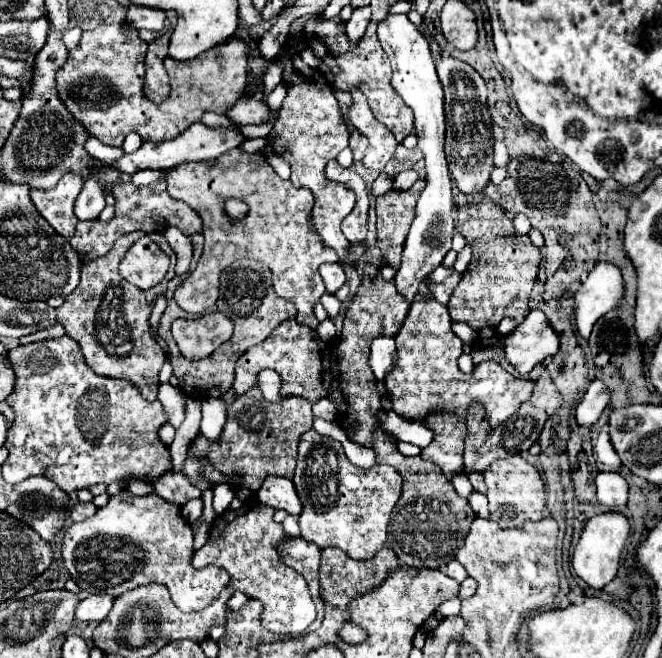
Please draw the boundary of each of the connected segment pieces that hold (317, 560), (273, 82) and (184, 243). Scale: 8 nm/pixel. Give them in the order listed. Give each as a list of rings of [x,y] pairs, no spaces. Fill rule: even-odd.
[[[287,537],[283,545],[279,545],[281,557],[285,565],[297,569],[307,583],[313,583],[313,599],[319,601],[319,621],[323,619],[325,603],[319,597],[319,565],[321,565],[321,549],[309,541]]]
[[[271,67],[265,75],[263,75],[263,81],[261,81],[261,93],[263,93],[263,101],[265,97],[269,95],[269,91],[273,91],[279,83],[281,83],[281,69],[279,67]]]
[[[167,227],[163,231],[167,243],[171,245],[171,249],[177,255],[177,263],[175,263],[175,275],[183,275],[187,273],[189,265],[191,265],[191,255],[193,255],[193,247],[191,247],[191,239],[185,237],[177,227]]]

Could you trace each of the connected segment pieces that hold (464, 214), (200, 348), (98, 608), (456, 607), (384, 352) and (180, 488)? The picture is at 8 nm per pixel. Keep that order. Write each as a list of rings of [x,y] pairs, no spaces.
[[[481,201],[457,211],[459,231],[473,247],[473,259],[463,273],[461,283],[455,287],[447,309],[453,321],[463,321],[473,329],[483,325],[497,327],[503,317],[515,317],[519,323],[525,319],[531,289],[537,281],[541,265],[541,249],[535,247],[527,235],[515,233],[515,227],[505,213],[491,201]]]
[[[207,313],[198,319],[175,319],[172,335],[183,357],[203,359],[233,335],[233,321],[223,313]]]
[[[85,595],[75,611],[77,621],[103,621],[113,607],[113,597],[105,595]]]
[[[455,598],[452,600],[447,600],[441,604],[439,611],[447,617],[447,615],[459,615],[461,609],[461,599]]]
[[[377,337],[371,343],[371,357],[369,357],[369,365],[371,365],[373,375],[377,379],[385,379],[389,369],[393,369],[395,357],[397,357],[395,339],[393,337]]]
[[[165,473],[157,485],[153,485],[155,493],[167,501],[173,501],[177,505],[185,505],[189,499],[199,497],[201,489],[195,487],[183,473]]]

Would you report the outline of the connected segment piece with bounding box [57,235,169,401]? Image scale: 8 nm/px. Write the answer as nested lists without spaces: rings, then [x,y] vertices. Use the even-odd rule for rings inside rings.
[[[129,235],[119,237],[113,245],[113,249],[105,255],[99,257],[97,261],[91,261],[87,265],[81,267],[81,281],[77,285],[77,289],[65,297],[65,303],[57,309],[57,319],[59,323],[65,327],[65,333],[69,337],[73,337],[83,351],[83,357],[87,361],[87,365],[103,377],[119,377],[119,379],[127,379],[133,381],[133,385],[137,385],[137,389],[141,391],[141,395],[147,401],[155,401],[157,399],[157,387],[159,387],[159,369],[163,365],[163,349],[161,345],[151,339],[149,335],[149,315],[151,309],[155,305],[155,299],[159,295],[163,295],[167,291],[165,283],[169,281],[169,275],[163,279],[161,285],[151,287],[151,289],[137,289],[137,285],[129,285],[119,277],[119,269],[117,265],[109,267],[109,261],[121,261],[121,257],[125,255],[125,251],[129,249]]]

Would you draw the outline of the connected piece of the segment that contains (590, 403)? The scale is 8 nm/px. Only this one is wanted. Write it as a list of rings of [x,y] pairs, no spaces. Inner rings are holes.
[[[599,379],[591,381],[587,393],[583,395],[583,399],[577,405],[577,413],[575,413],[577,423],[587,425],[587,427],[597,423],[597,419],[601,417],[603,409],[609,405],[609,401],[611,401],[611,393],[609,393],[607,385]]]

